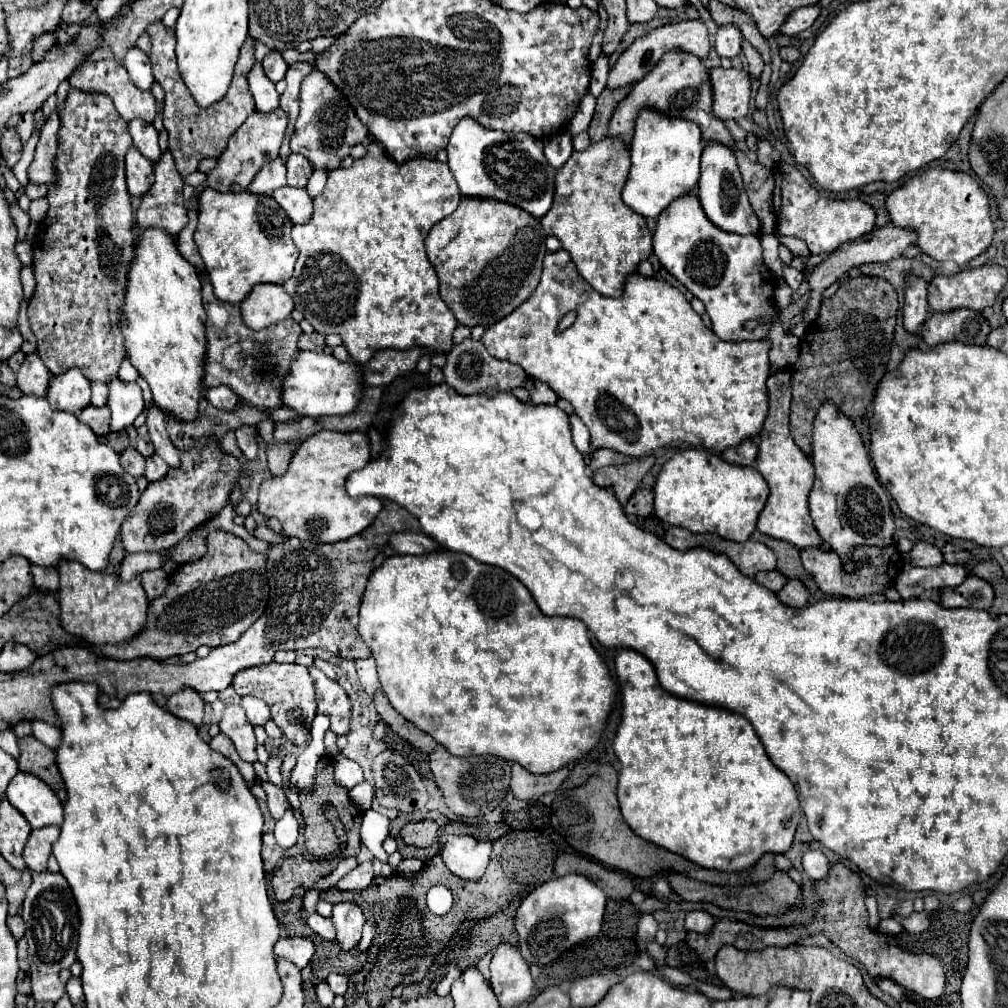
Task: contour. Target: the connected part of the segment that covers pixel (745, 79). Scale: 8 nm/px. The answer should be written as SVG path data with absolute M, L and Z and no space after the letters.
M712 68L710 80L714 90L714 114L720 120L744 118L752 92L752 76L738 68Z

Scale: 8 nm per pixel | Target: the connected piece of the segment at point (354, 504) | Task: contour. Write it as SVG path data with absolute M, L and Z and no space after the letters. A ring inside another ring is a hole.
M320 430L314 436L306 438L298 444L288 470L282 476L270 476L260 486L258 496L258 514L264 518L278 518L282 524L282 532L290 538L300 538L302 542L340 542L346 540L358 532L362 532L366 526L372 524L376 514L382 508L382 502L374 496L364 496L358 500L352 500L344 490L344 480L350 472L360 470L370 460L370 446L368 436L364 432L332 432L332 430Z

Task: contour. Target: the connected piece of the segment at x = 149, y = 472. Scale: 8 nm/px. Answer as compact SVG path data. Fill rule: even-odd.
M152 454L152 456L146 458L144 478L146 478L148 482L154 482L154 480L158 480L158 478L164 478L166 472L168 472L168 464L166 464L162 458L158 458L156 454Z

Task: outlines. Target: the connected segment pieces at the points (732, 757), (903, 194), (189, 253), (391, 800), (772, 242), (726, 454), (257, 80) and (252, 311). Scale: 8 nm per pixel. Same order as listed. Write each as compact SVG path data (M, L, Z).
M624 648L616 656L614 666L622 696L620 724L612 744L622 766L616 794L628 826L648 842L698 862L704 868L724 872L744 870L756 864L764 852L784 854L792 844L802 816L800 800L790 778L766 756L750 722L720 706L696 704L662 690L654 666L636 650Z
M928 168L894 190L888 196L886 206L892 222L916 230L916 244L938 262L952 260L956 264L966 264L980 256L994 240L996 228L990 218L990 198L966 172Z
M188 210L188 224L178 234L178 250L190 264L194 264L200 270L200 266L204 266L204 264L202 264L202 258L200 258L200 254L196 250L194 240L192 240L194 230L196 230L196 212Z
M384 750L372 760L376 798L384 808L412 812L424 808L428 800L426 786L414 766L392 750Z
M760 232L760 242L762 242L762 254L764 254L766 266L768 266L776 276L780 276L780 274L782 274L782 262L780 262L780 258L778 258L778 246L780 246L780 242L776 240L776 236L764 234L764 232Z
M746 438L736 446L728 446L722 452L722 458L726 458L726 462L730 462L730 464L752 466L756 460L756 450L758 450L758 444L754 442L754 438Z
M256 62L254 70L250 70L248 86L250 86L250 92L256 100L258 112L266 114L266 112L272 112L274 108L278 108L278 92L274 88L274 82L266 80L266 74L264 74L260 62Z
M258 284L250 290L246 300L240 302L242 320L252 330L262 330L290 316L294 310L292 298L280 284Z

